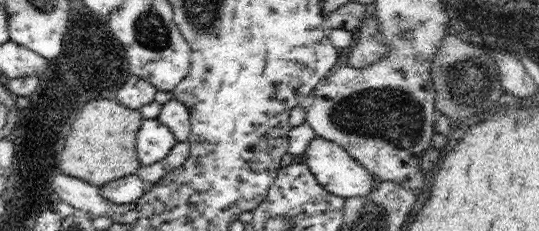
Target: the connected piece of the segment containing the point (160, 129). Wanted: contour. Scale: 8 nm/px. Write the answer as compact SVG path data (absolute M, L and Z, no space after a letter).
M145 119L136 136L136 151L141 166L163 160L176 141L171 129L158 119Z

